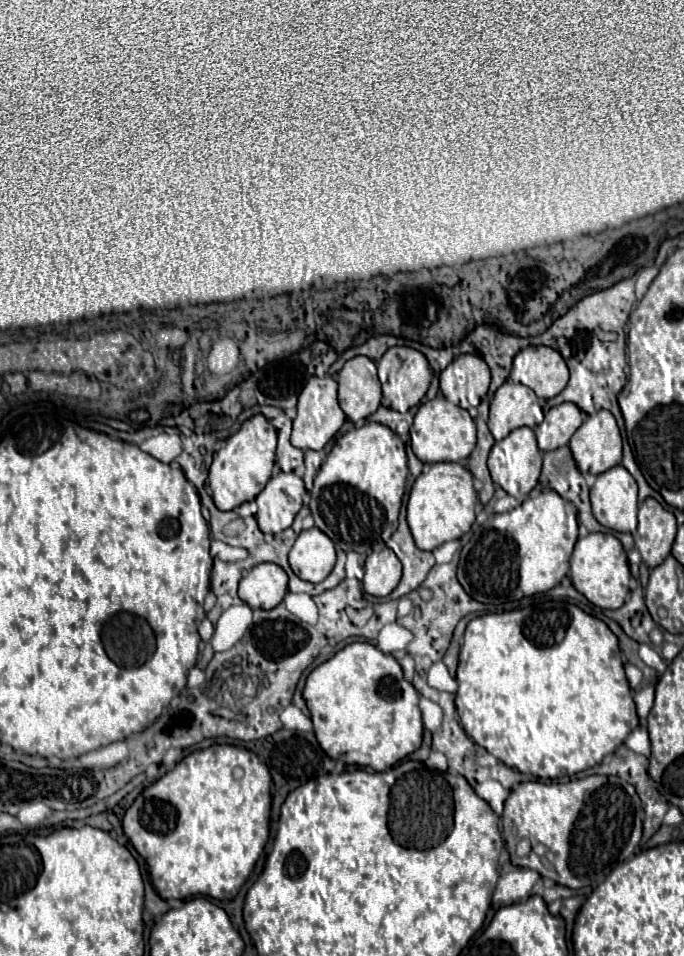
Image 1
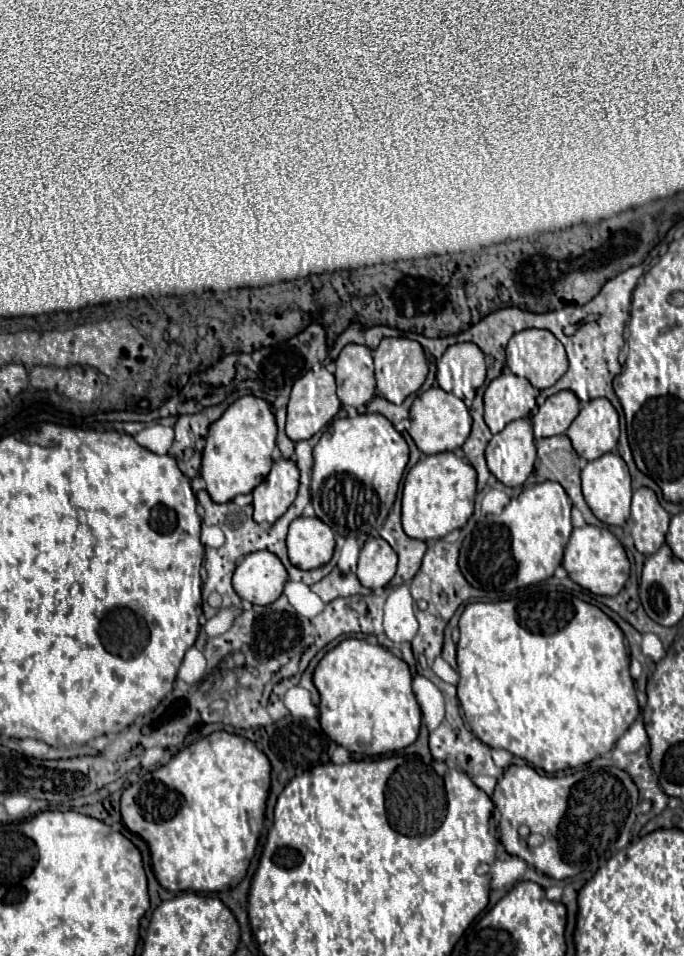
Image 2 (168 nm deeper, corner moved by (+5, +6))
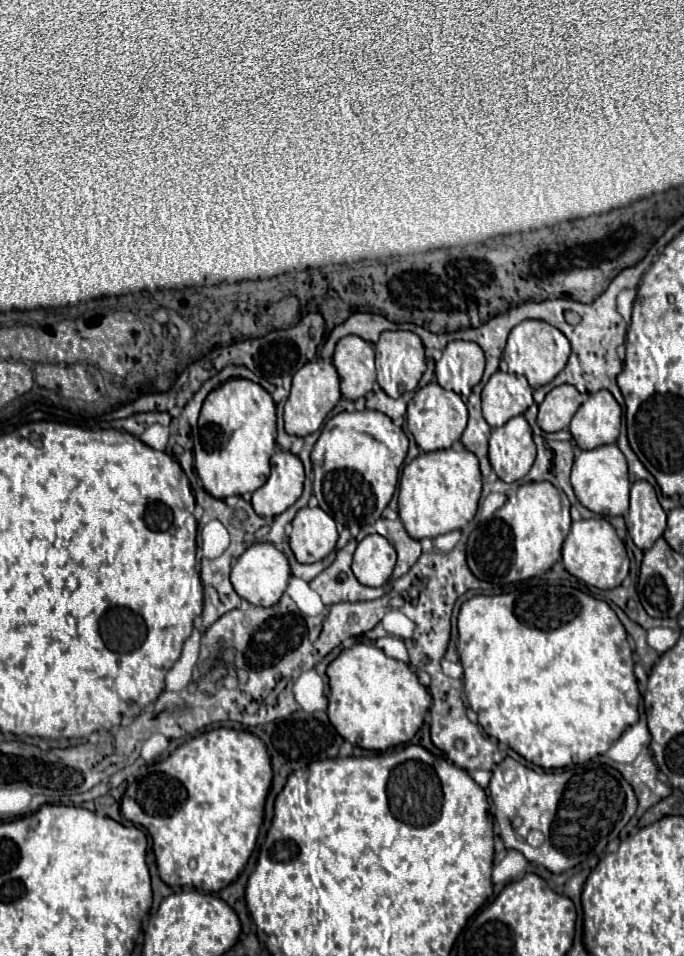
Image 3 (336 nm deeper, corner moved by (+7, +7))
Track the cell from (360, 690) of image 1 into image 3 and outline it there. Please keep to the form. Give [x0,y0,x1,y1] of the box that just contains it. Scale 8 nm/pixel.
[327,643,431,751]

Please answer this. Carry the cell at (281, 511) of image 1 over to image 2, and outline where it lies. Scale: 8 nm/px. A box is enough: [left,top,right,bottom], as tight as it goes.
[253,460,299,524]

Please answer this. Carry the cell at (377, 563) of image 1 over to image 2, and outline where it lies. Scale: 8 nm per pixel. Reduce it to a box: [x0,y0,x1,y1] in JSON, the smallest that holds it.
[357,538,397,588]

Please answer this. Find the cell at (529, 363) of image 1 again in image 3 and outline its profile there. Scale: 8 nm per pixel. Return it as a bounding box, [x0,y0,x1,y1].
[503,319,571,387]

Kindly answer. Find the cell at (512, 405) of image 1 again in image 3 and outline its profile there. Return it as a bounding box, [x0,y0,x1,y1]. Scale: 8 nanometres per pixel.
[481,371,534,427]

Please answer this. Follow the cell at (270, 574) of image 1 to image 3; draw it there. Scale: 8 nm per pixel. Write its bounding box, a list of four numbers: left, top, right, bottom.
[231,543,291,607]

